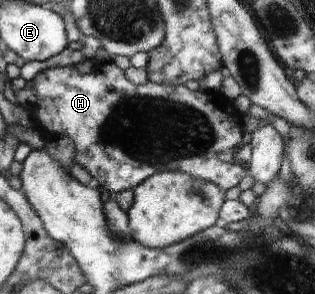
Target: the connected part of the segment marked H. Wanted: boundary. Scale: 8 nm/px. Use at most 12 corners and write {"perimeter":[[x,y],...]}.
{"perimeter":[[112,60],[35,77],[105,196],[160,171],[224,191],[242,114],[220,90],[132,84]]}

